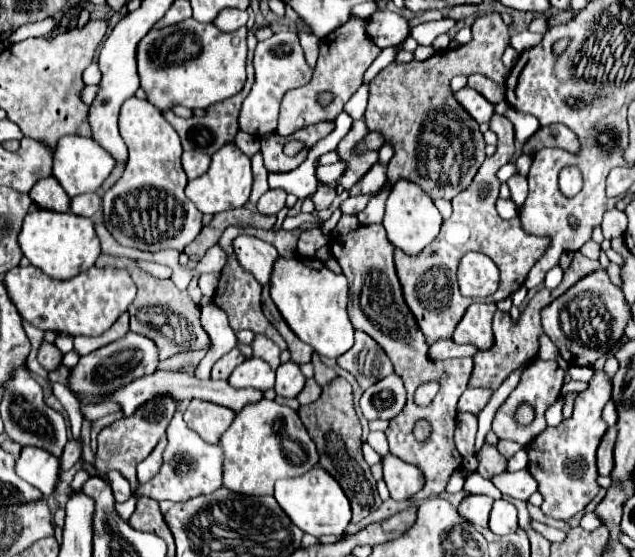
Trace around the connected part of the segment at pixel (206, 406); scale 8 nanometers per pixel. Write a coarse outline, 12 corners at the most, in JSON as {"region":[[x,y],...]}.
{"region":[[194,399],[184,421],[206,443],[216,445],[236,413]]}

